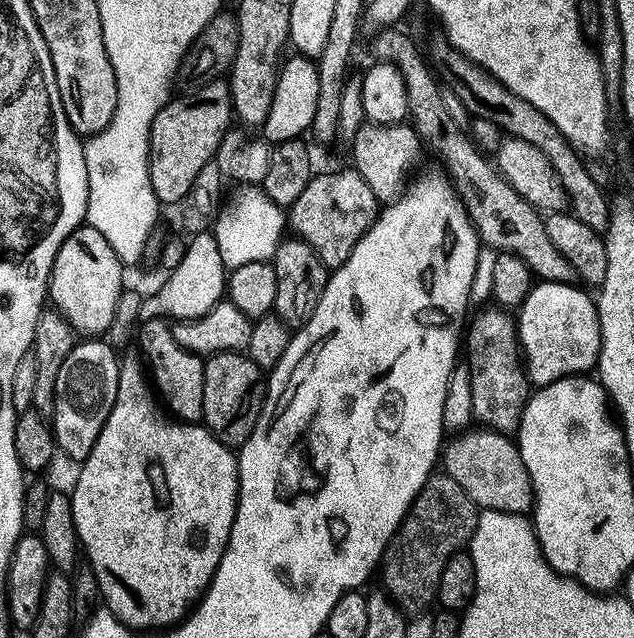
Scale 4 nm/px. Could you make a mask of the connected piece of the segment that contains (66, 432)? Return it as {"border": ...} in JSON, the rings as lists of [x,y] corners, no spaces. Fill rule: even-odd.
{"border":[[[81,340],[66,355],[58,372],[56,410],[50,423],[57,450],[75,463],[83,463],[88,458],[116,402],[121,358],[116,357],[115,352],[117,350],[107,340]]]}

